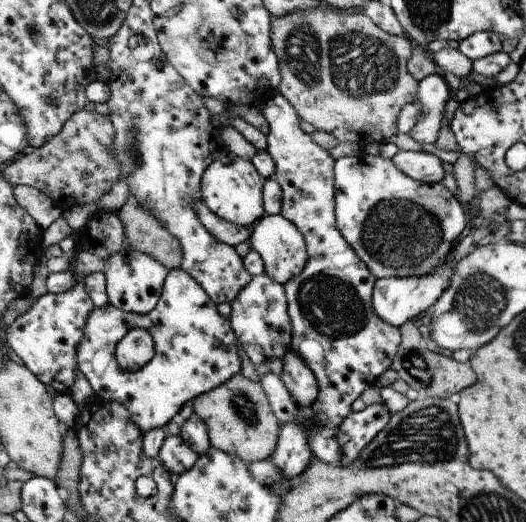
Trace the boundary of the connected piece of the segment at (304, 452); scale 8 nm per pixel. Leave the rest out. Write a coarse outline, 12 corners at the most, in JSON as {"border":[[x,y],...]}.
{"border":[[280,423],[271,456],[282,479],[297,479],[311,467],[314,451],[302,423]]}

